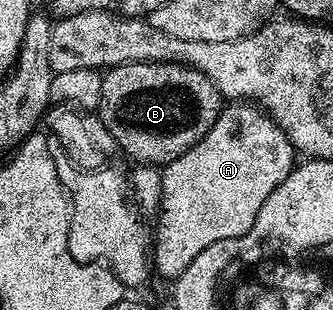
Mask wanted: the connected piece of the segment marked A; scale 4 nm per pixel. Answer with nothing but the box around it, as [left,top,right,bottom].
[153,104,297,280]

